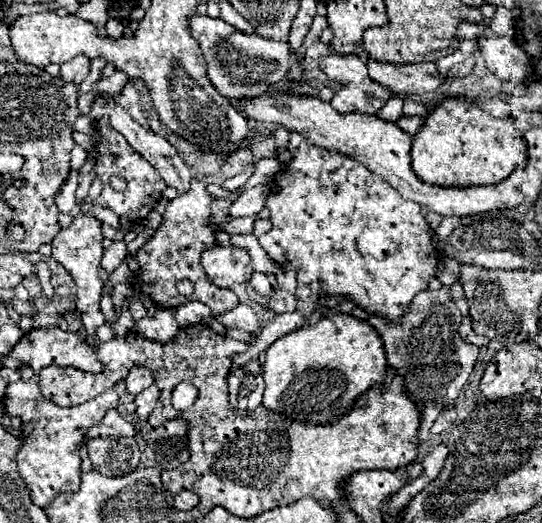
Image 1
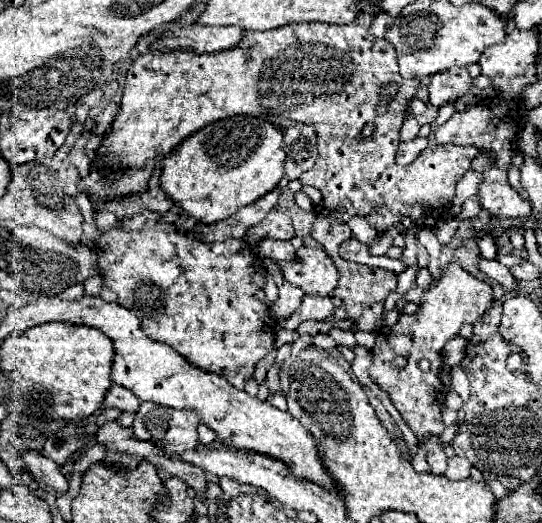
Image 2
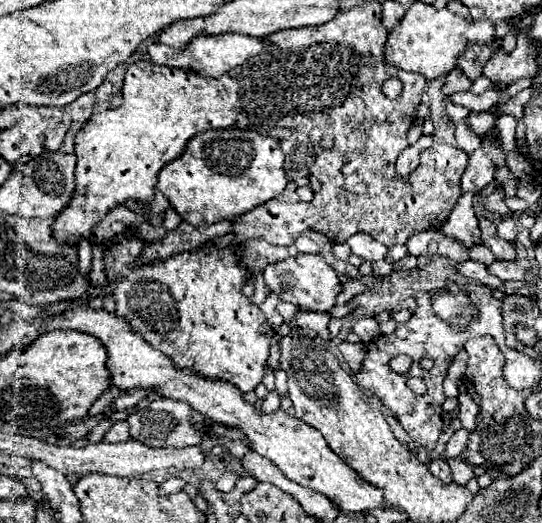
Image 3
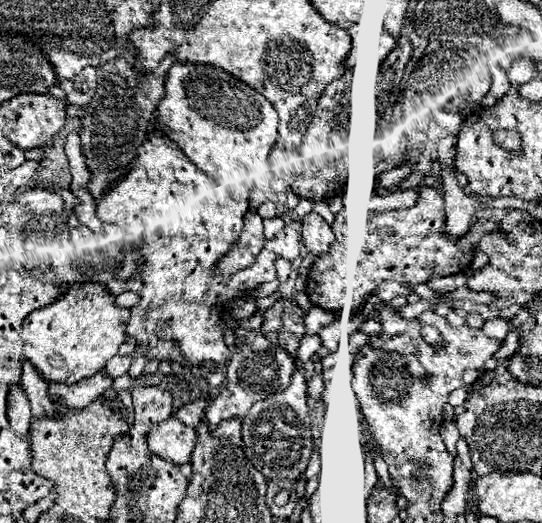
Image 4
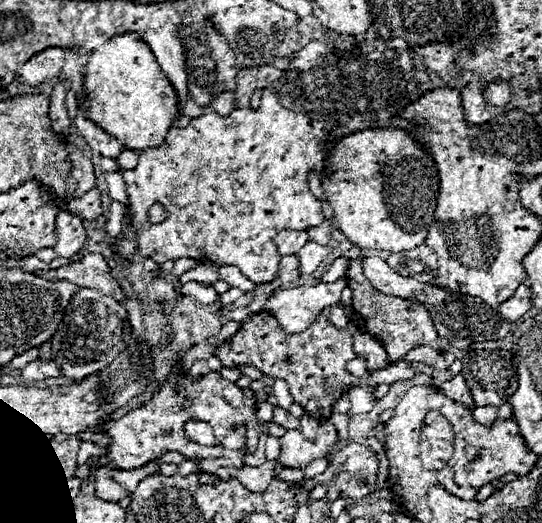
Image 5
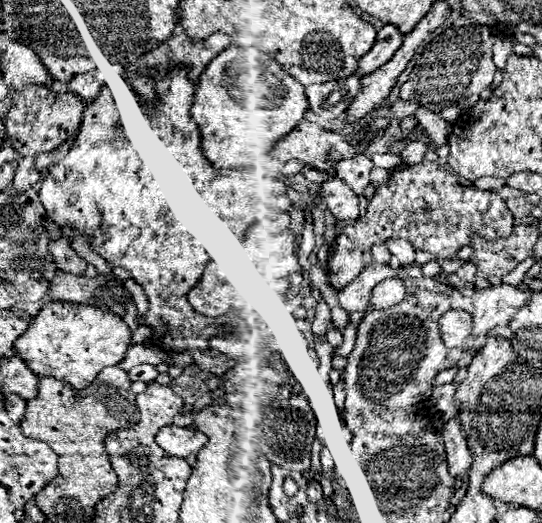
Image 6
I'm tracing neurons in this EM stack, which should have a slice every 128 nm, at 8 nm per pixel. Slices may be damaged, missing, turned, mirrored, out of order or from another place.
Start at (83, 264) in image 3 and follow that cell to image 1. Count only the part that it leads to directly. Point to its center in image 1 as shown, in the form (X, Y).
(501, 303)

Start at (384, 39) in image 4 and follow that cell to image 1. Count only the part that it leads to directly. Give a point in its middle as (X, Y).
(186, 500)

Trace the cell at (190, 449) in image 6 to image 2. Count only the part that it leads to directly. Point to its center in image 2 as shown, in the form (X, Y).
(175, 431)

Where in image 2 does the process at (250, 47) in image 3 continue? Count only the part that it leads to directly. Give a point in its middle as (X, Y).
(206, 40)

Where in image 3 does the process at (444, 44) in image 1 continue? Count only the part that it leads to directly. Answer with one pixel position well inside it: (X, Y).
(126, 519)

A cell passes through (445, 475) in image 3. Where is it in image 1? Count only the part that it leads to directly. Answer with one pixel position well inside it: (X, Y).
(152, 148)

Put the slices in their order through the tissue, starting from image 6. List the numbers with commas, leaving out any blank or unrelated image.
6, 4, 5, 1, 2, 3

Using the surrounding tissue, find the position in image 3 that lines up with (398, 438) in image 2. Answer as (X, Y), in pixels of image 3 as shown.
(398, 436)

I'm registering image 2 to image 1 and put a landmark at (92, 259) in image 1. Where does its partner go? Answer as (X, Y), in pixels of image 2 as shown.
(449, 280)

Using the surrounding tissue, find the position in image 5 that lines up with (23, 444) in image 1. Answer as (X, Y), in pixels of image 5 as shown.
(497, 470)

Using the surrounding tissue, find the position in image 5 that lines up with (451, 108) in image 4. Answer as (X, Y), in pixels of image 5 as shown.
(456, 380)

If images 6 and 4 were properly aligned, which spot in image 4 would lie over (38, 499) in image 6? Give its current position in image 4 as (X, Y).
(34, 510)

